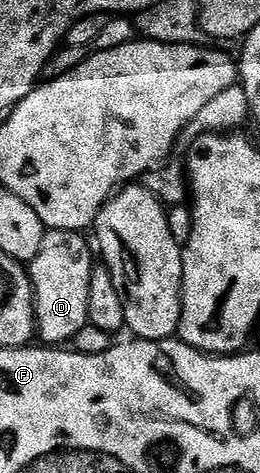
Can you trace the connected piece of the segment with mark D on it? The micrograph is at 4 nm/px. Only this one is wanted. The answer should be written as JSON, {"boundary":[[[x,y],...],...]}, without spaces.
{"boundary":[[[46,231],[39,254],[28,261],[29,281],[33,283],[33,298],[37,306],[36,335],[45,346],[65,346],[79,330],[89,323],[87,294],[91,294],[91,274],[95,267],[95,252],[79,232]]]}

